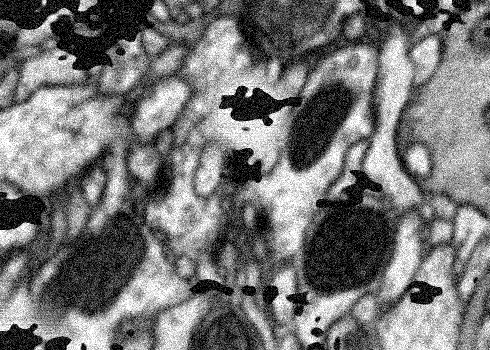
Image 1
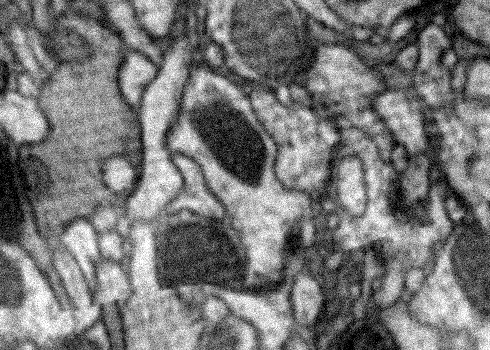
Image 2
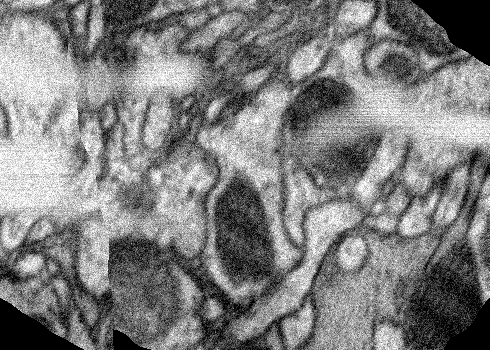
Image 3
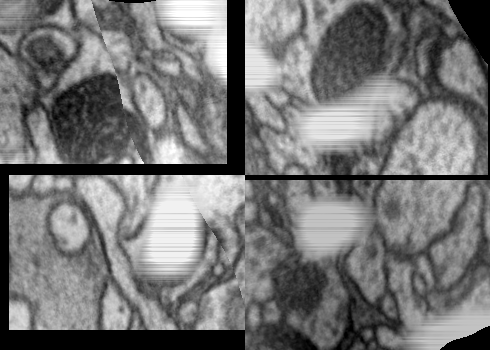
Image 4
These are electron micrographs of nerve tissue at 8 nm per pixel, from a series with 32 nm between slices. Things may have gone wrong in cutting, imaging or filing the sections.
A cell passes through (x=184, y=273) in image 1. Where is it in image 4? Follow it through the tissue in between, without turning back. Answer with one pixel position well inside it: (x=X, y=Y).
(x=278, y=97)

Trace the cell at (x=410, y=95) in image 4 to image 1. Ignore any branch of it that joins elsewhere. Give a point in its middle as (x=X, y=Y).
(x=77, y=209)

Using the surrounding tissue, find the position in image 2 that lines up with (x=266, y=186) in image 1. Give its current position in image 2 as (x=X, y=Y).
(x=289, y=204)

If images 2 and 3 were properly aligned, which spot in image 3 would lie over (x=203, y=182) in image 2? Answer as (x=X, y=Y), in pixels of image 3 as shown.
(x=288, y=201)

